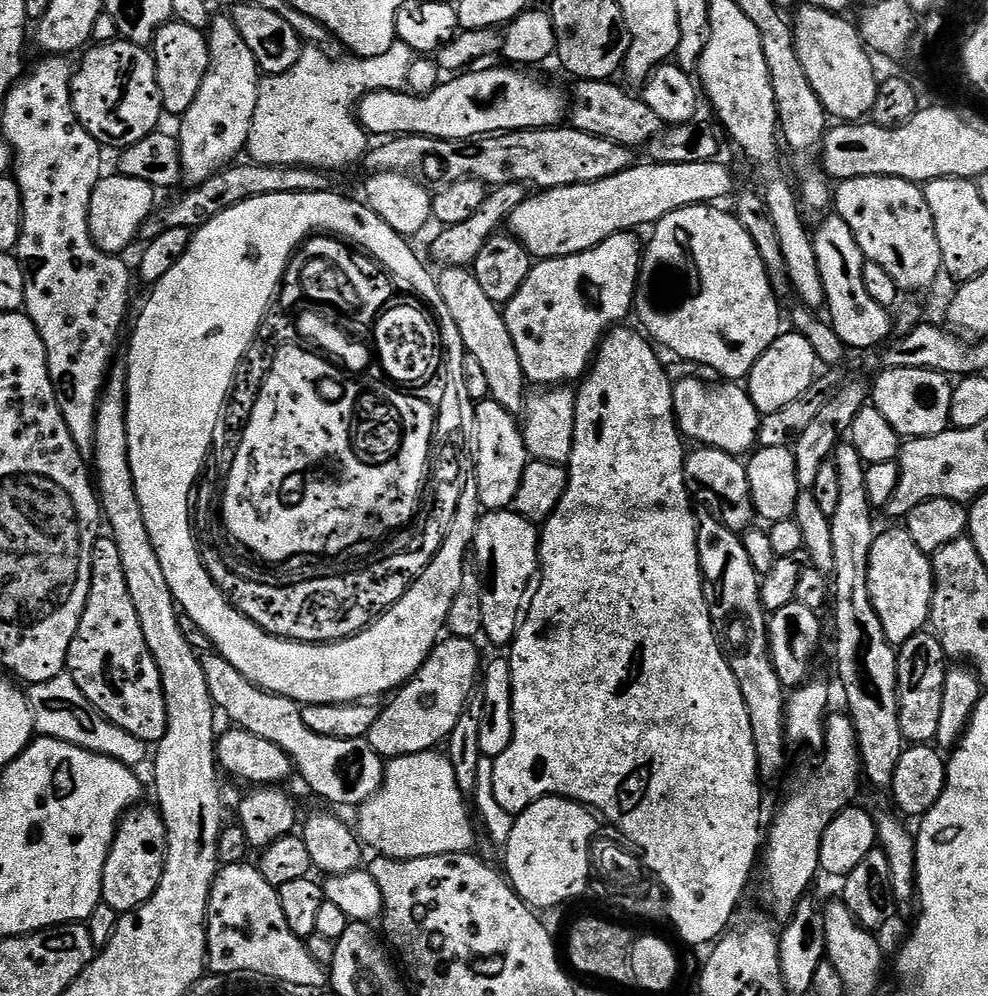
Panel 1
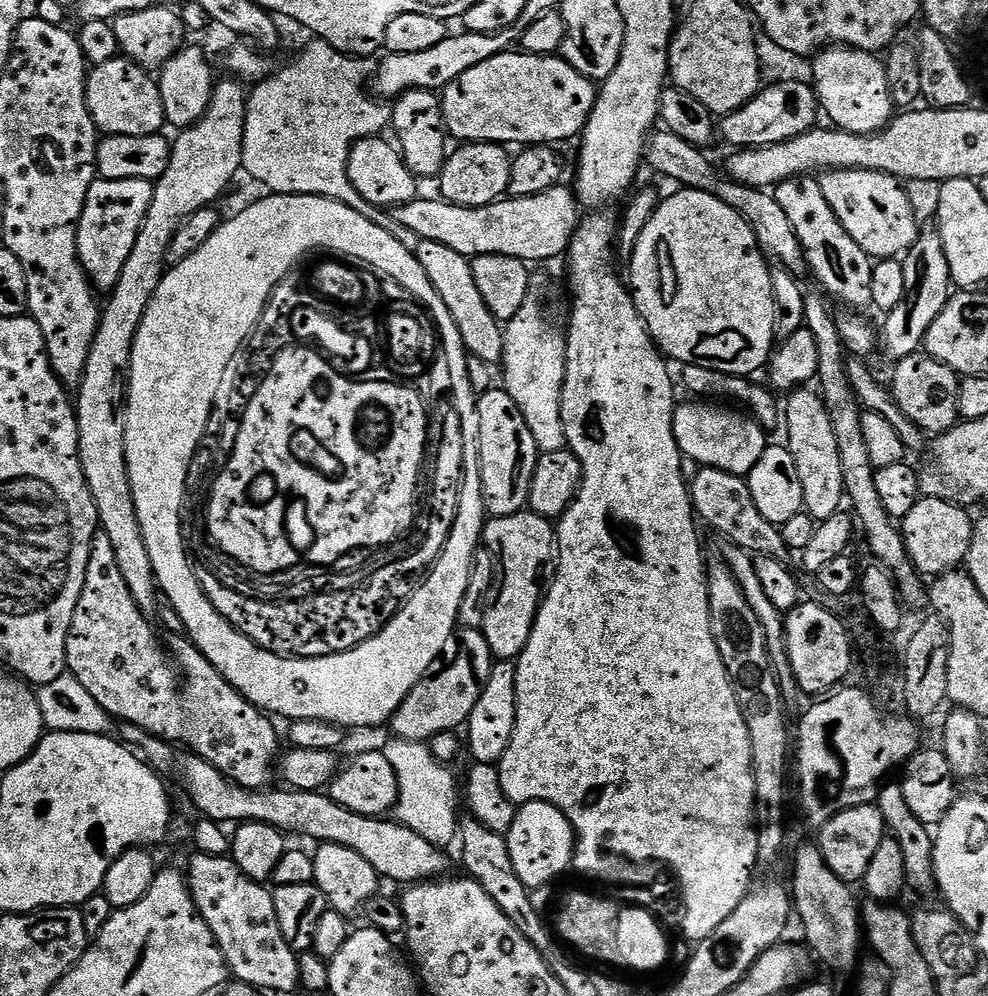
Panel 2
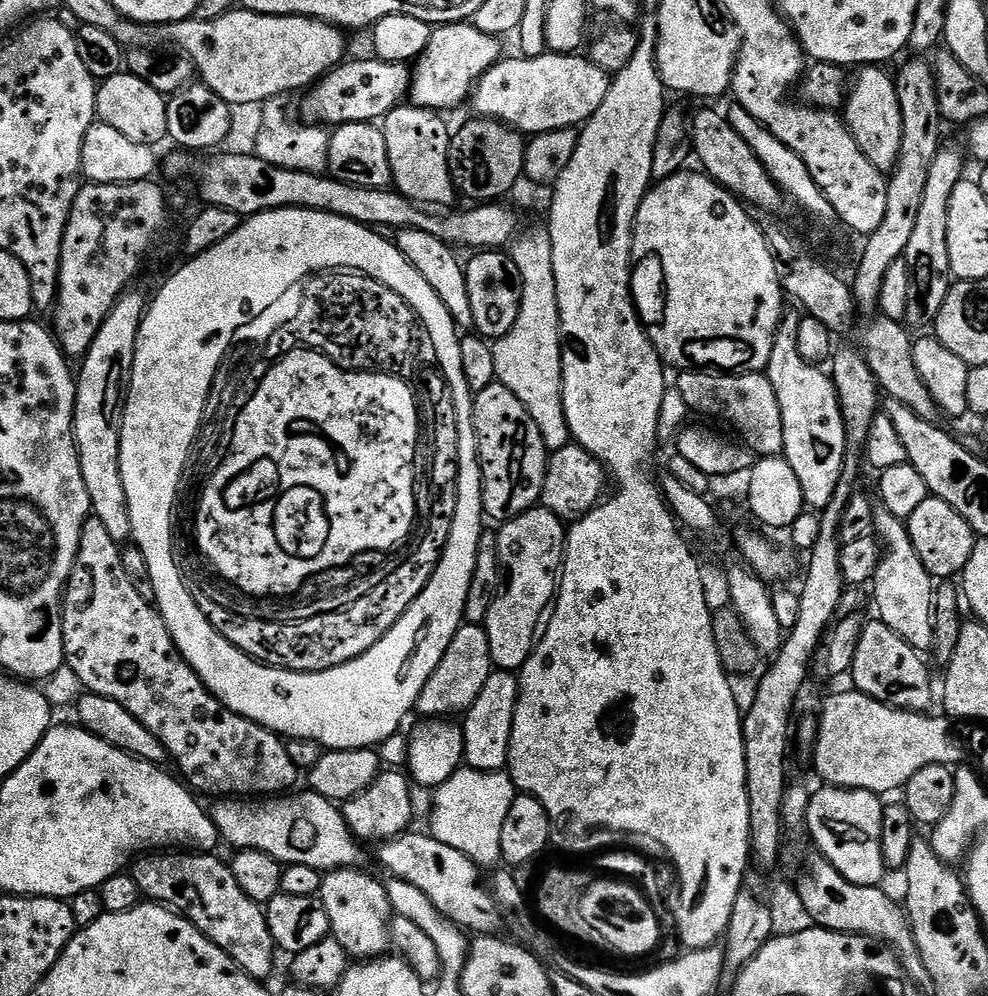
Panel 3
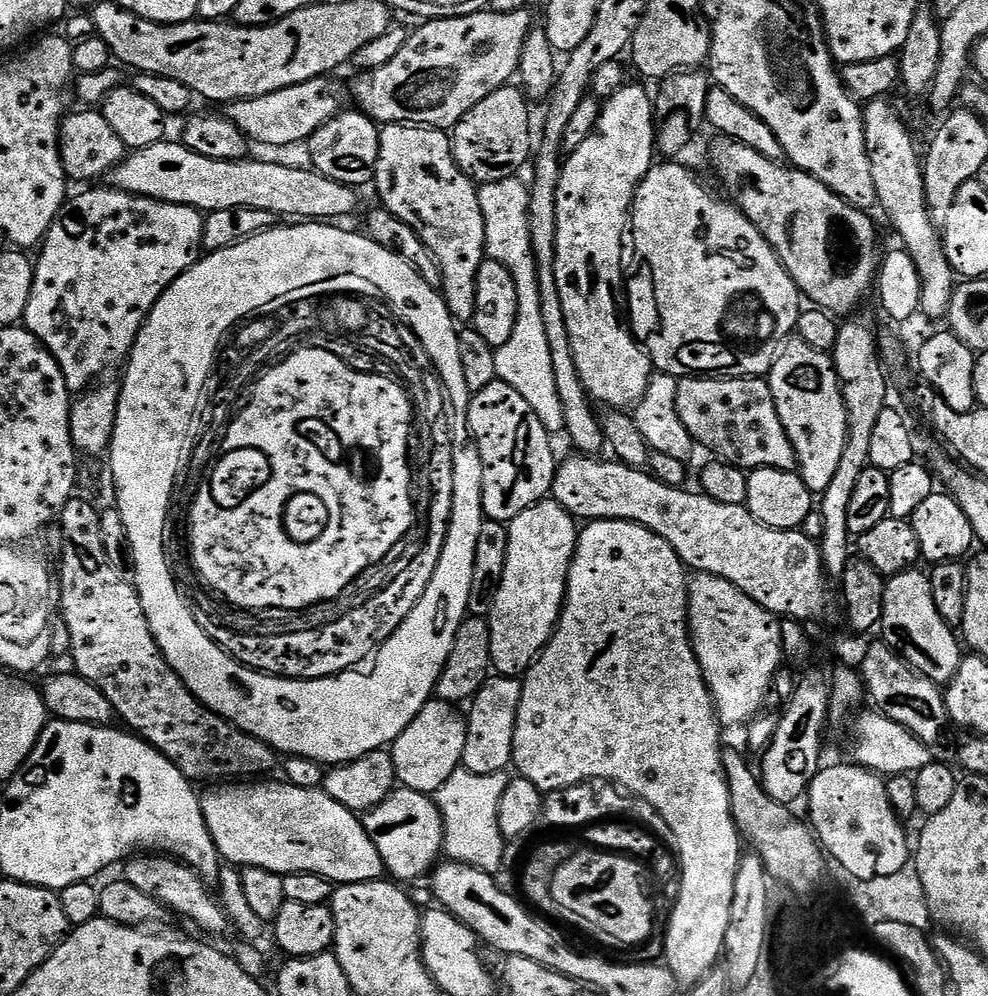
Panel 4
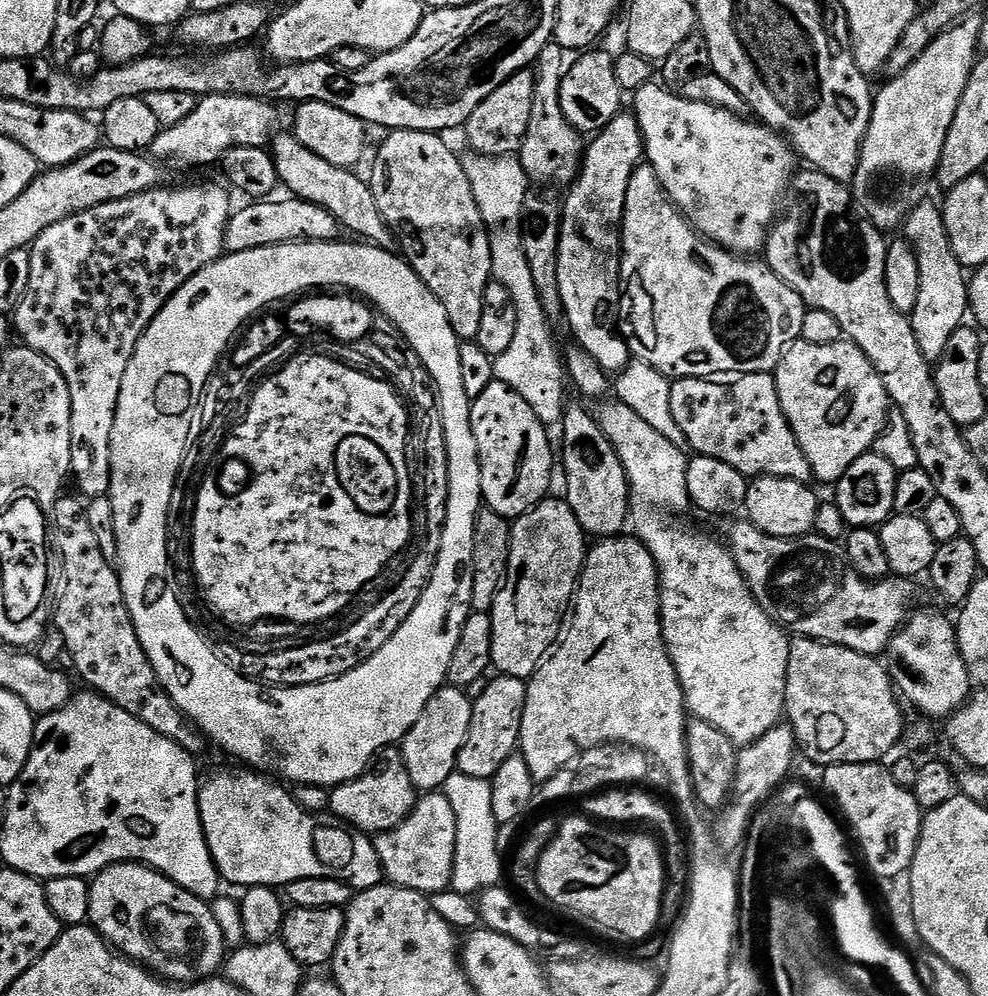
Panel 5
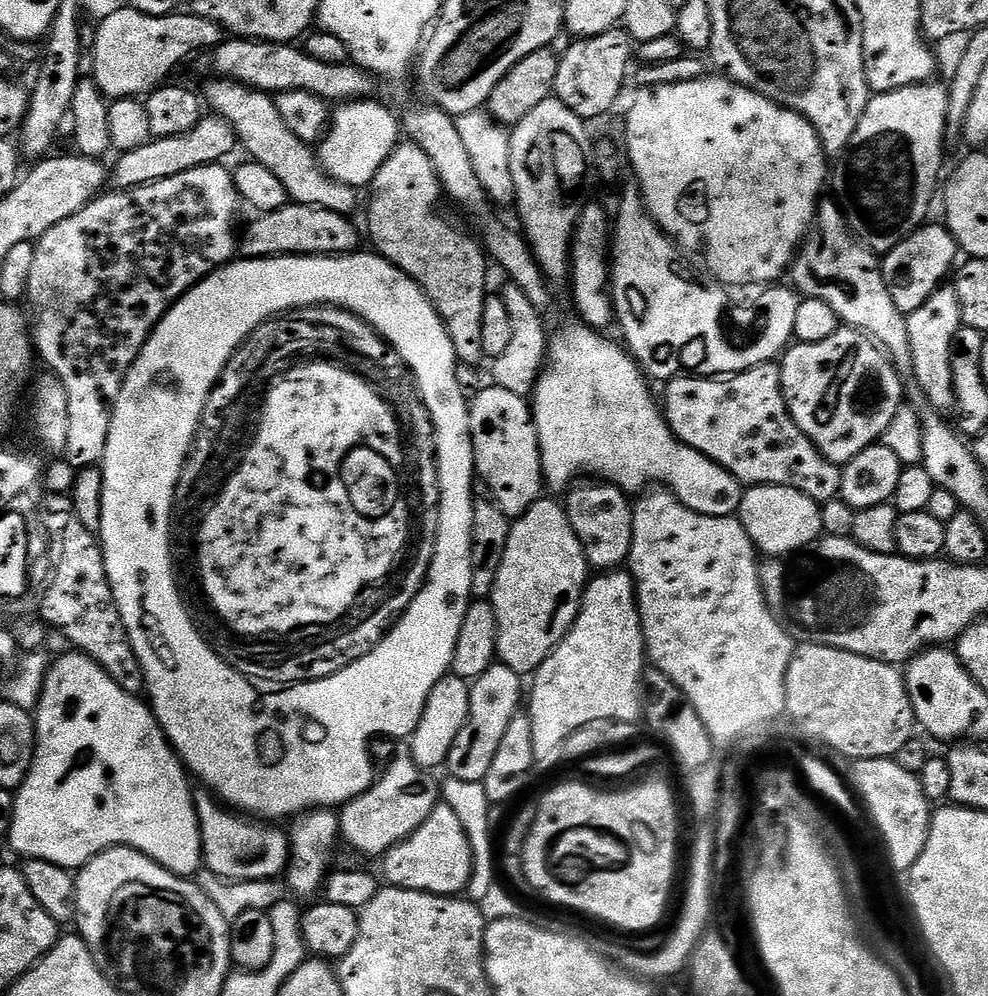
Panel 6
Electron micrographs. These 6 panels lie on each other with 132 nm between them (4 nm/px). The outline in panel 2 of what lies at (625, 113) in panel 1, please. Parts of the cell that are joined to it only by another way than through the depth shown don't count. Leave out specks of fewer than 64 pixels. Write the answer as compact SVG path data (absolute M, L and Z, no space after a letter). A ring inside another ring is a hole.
M656 130L648 138L646 164L647 167L649 164L658 175L665 176L668 180L677 180L677 185L696 188L699 192L708 192L714 198L726 202L726 206L736 209L740 217L752 227L752 232L756 235L761 249L775 263L786 266L786 270L792 272L793 276L803 277L806 272L804 251L794 234L794 226L790 226L786 218L786 210L778 206L775 195L762 188L746 186L722 172L720 176L719 170L704 157L704 152L703 147L686 142L686 138L678 138L678 134L667 130Z

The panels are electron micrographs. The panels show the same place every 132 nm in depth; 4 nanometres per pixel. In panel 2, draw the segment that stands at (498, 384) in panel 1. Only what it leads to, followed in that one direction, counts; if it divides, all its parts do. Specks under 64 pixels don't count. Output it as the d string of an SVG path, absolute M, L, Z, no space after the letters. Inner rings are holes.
M421 240L414 251L418 262L422 262L422 270L426 270L426 278L438 290L438 298L446 302L446 310L450 310L450 318L454 318L454 326L458 326L458 334L462 334L464 350L469 356L482 358L482 362L496 366L504 359L504 330L501 321L490 314L478 285L474 282L474 270L471 259L458 250L450 250L450 246L442 246L442 242Z

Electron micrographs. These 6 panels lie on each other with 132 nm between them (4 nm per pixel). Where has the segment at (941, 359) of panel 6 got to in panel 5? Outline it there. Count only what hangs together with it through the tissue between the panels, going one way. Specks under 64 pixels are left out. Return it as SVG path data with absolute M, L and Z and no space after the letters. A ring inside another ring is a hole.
M939 203L920 204L917 208L915 205L902 225L902 232L912 245L918 262L918 306L914 306L910 314L914 338L918 338L918 346L925 358L935 362L940 359L946 342L950 342L950 334L962 327L969 315L966 269L950 246Z

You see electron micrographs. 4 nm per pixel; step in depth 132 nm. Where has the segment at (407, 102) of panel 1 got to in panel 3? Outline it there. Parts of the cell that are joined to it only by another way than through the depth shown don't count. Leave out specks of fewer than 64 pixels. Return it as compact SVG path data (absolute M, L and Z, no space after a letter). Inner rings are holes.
M548 52L543 56L515 59L501 59L477 82L470 97L470 104L476 107L477 117L501 120L503 124L508 124L521 134L576 128L594 115L608 93L609 73L602 71L587 55Z

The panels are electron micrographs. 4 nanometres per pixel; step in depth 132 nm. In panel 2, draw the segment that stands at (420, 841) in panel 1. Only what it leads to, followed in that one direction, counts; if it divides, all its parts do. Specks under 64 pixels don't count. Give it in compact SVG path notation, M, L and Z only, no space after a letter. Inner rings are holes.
M391 737L381 752L398 778L399 798L394 812L399 823L439 847L447 847L458 834L458 790L449 767L437 762L423 741Z

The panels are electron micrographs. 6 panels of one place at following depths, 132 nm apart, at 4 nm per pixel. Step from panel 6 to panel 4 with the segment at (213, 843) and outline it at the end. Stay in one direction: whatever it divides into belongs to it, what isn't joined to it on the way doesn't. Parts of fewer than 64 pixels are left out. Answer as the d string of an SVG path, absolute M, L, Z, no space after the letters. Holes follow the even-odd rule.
M220 782L208 793L200 796L200 805L210 838L229 865L245 868L261 868L278 872L286 877L291 872L318 874L332 881L333 885L361 884L385 879L384 863L366 834L363 819L346 806L334 802L323 787L303 788L287 782Z

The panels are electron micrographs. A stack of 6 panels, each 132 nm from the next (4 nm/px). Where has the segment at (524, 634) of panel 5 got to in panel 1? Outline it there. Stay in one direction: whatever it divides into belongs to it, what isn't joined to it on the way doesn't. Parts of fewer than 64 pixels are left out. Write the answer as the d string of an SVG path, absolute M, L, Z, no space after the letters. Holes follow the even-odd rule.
M515 510L485 511L476 527L474 559L480 569L480 578L482 580L483 639L488 639L492 644L511 645L516 638L516 629L520 627L522 613L526 608L526 597L529 595L530 589L538 576L540 534L537 525L519 516Z

